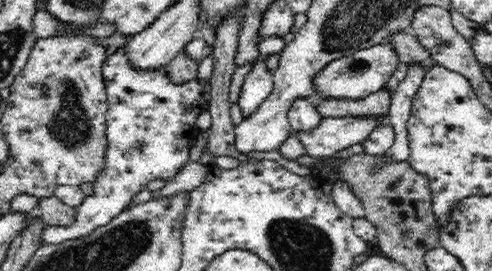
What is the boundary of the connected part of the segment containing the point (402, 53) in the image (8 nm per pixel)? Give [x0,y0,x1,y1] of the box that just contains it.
[385,30,436,67]

